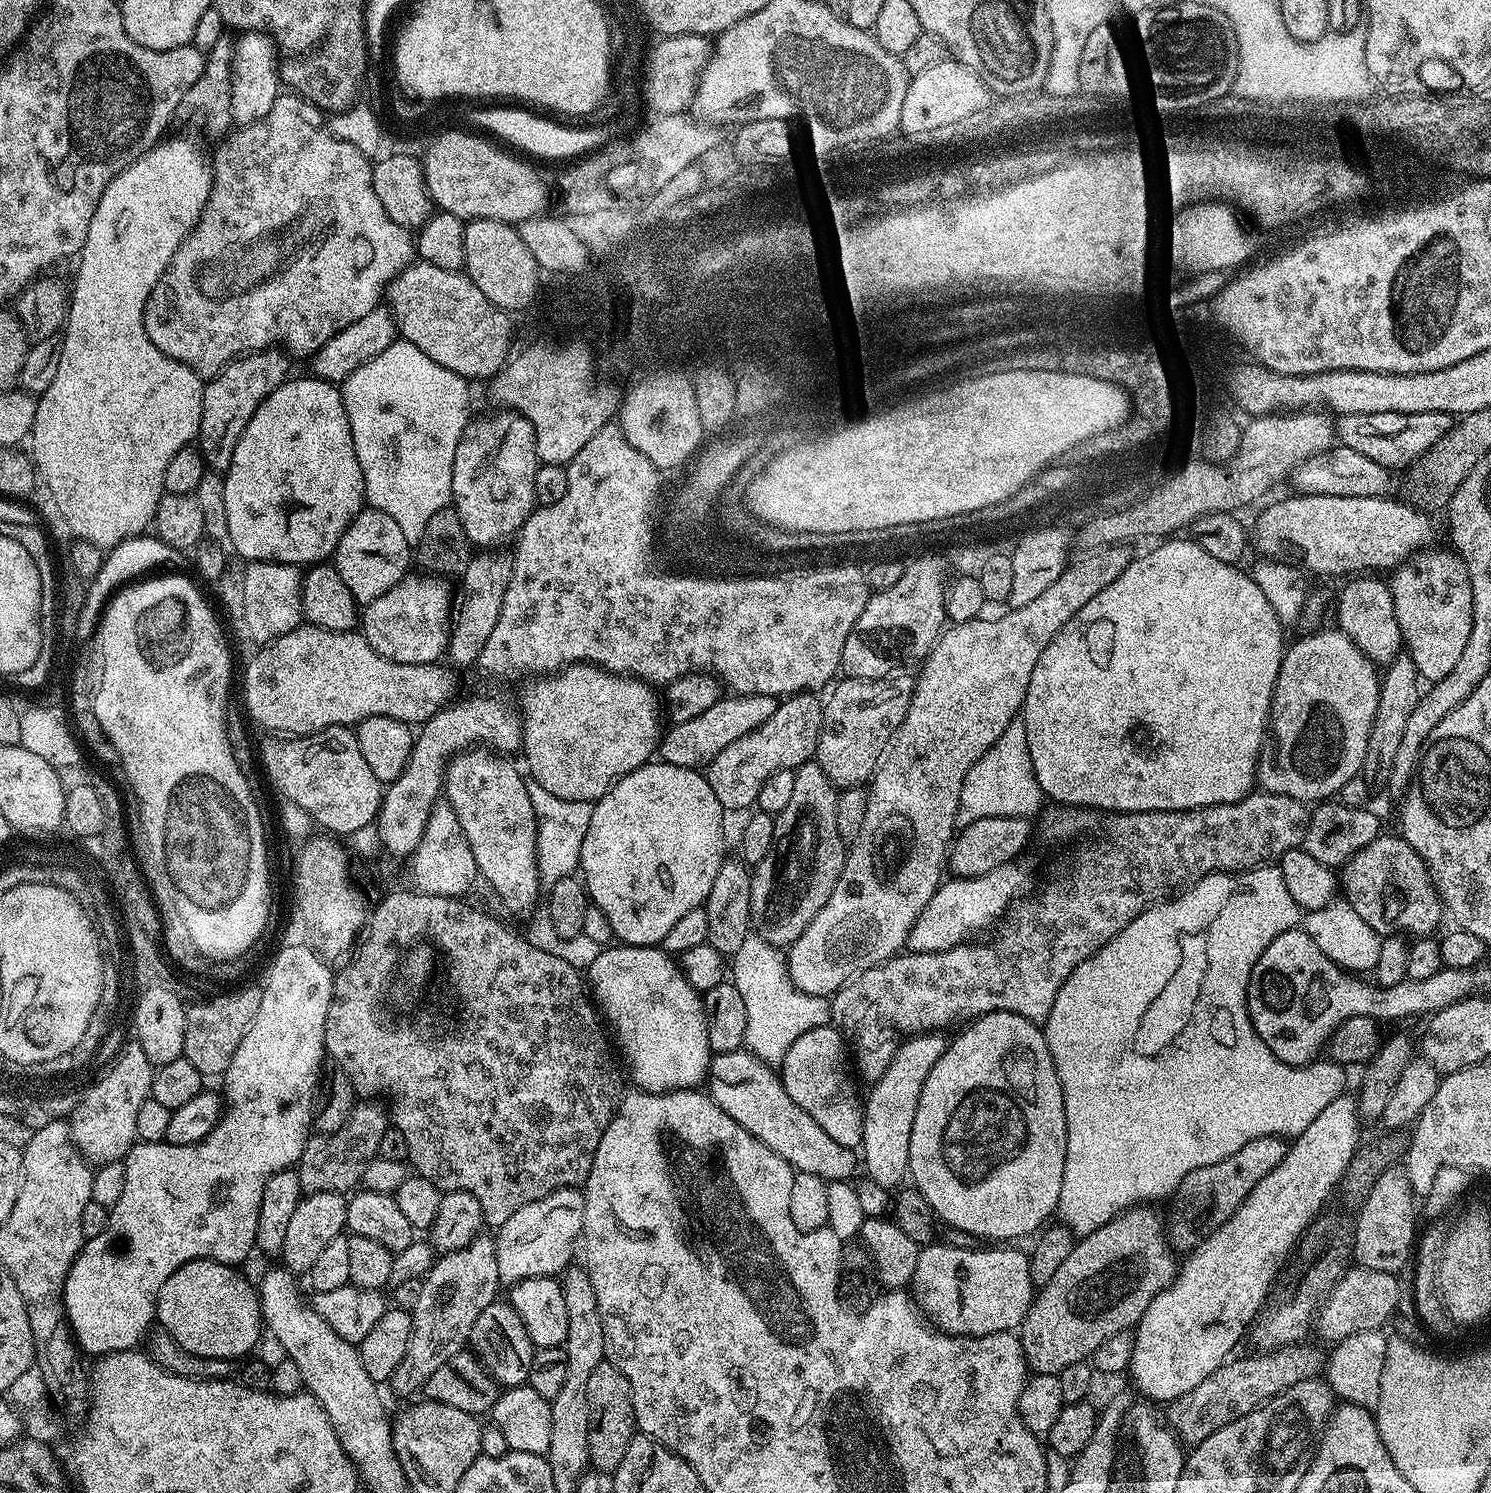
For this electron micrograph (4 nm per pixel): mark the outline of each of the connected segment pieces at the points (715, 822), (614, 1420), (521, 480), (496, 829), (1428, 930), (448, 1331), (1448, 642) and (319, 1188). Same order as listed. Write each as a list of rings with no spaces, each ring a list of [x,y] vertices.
[[[649,762],[643,764],[641,768],[635,768],[633,772],[623,776],[603,798],[593,803],[592,812],[588,816],[590,824],[582,841],[579,871],[584,872],[582,883],[588,890],[589,901],[600,907],[606,914],[606,918],[610,918],[612,935],[621,945],[634,948],[651,948],[663,945],[667,932],[689,910],[704,907],[706,898],[710,894],[710,886],[714,886],[714,878],[718,878],[718,870],[726,859],[726,852],[724,852],[724,816],[726,817],[726,810],[718,802],[718,798],[714,798],[714,790],[710,790],[707,775],[701,774],[694,768],[683,768],[663,762]]]
[[[610,1363],[599,1364],[590,1370],[590,1379],[586,1381],[586,1406],[590,1406],[590,1426],[588,1427],[588,1462],[597,1473],[614,1474],[626,1455],[626,1446],[630,1446],[632,1437],[637,1435],[636,1415],[630,1394],[630,1382],[626,1382],[626,1374]]]
[[[498,410],[489,416],[469,419],[464,427],[462,438],[458,442],[458,450],[454,450],[454,466],[452,467],[452,498],[458,518],[462,522],[462,530],[466,530],[469,545],[496,546],[499,540],[515,537],[520,527],[527,522],[534,511],[534,474],[538,467],[536,454],[535,430],[531,422],[515,410]]]
[[[473,746],[461,751],[448,761],[442,792],[454,814],[458,814],[458,822],[462,822],[466,842],[470,842],[470,850],[474,850],[477,873],[483,879],[484,876],[488,879],[489,886],[502,899],[509,900],[512,904],[528,904],[542,885],[536,866],[536,820],[530,795],[527,794],[525,777],[522,772],[520,777],[519,770],[508,760],[511,759],[484,746]]]
[[[1381,834],[1358,854],[1354,854],[1338,872],[1338,884],[1343,899],[1366,921],[1379,936],[1407,934],[1419,938],[1435,933],[1442,916],[1440,895],[1432,884],[1428,867],[1415,850],[1405,842],[1403,835]]]
[[[481,1234],[462,1250],[443,1253],[433,1263],[428,1275],[423,1277],[418,1304],[411,1310],[410,1346],[406,1346],[406,1355],[402,1362],[398,1362],[398,1370],[394,1370],[390,1381],[390,1388],[398,1395],[419,1393],[442,1362],[450,1362],[454,1354],[465,1351],[478,1314],[482,1314],[482,1310],[486,1310],[486,1306],[490,1306],[498,1296],[495,1250],[495,1239]]]
[[[1432,547],[1413,553],[1394,569],[1390,579],[1400,639],[1407,656],[1428,682],[1446,678],[1454,670],[1472,629],[1472,587],[1466,566],[1455,551]]]
[[[357,1103],[342,1127],[336,1129],[335,1132],[313,1135],[309,1139],[298,1161],[301,1189],[305,1193],[351,1193],[360,1184],[362,1174],[369,1162],[377,1159],[382,1134],[389,1127],[389,1117],[379,1103]]]

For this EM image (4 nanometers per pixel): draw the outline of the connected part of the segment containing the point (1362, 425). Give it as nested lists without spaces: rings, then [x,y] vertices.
[[[1427,412],[1426,414],[1350,414],[1340,416],[1335,421],[1334,432],[1339,443],[1350,450],[1358,450],[1358,454],[1366,454],[1366,458],[1371,458],[1378,462],[1378,466],[1395,470],[1407,469],[1442,434],[1446,434],[1452,429],[1453,417],[1444,412]]]

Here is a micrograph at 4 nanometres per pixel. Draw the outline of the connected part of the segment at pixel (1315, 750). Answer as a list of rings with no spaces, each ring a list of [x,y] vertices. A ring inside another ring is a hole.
[[[1339,630],[1316,632],[1285,651],[1270,713],[1270,744],[1276,747],[1276,753],[1272,764],[1261,763],[1258,768],[1258,784],[1263,791],[1305,802],[1324,802],[1339,794],[1347,780],[1361,775],[1380,693],[1381,679],[1372,668],[1373,661],[1367,660]]]

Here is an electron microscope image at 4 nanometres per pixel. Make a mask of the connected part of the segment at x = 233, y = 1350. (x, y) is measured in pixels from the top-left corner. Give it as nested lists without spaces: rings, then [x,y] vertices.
[[[191,1260],[186,1262],[162,1286],[156,1296],[155,1319],[159,1327],[169,1332],[180,1348],[190,1350],[206,1358],[235,1361],[236,1356],[247,1357],[252,1347],[260,1340],[262,1317],[260,1315],[260,1294],[255,1283],[252,1284],[231,1264],[219,1264],[217,1260]]]

